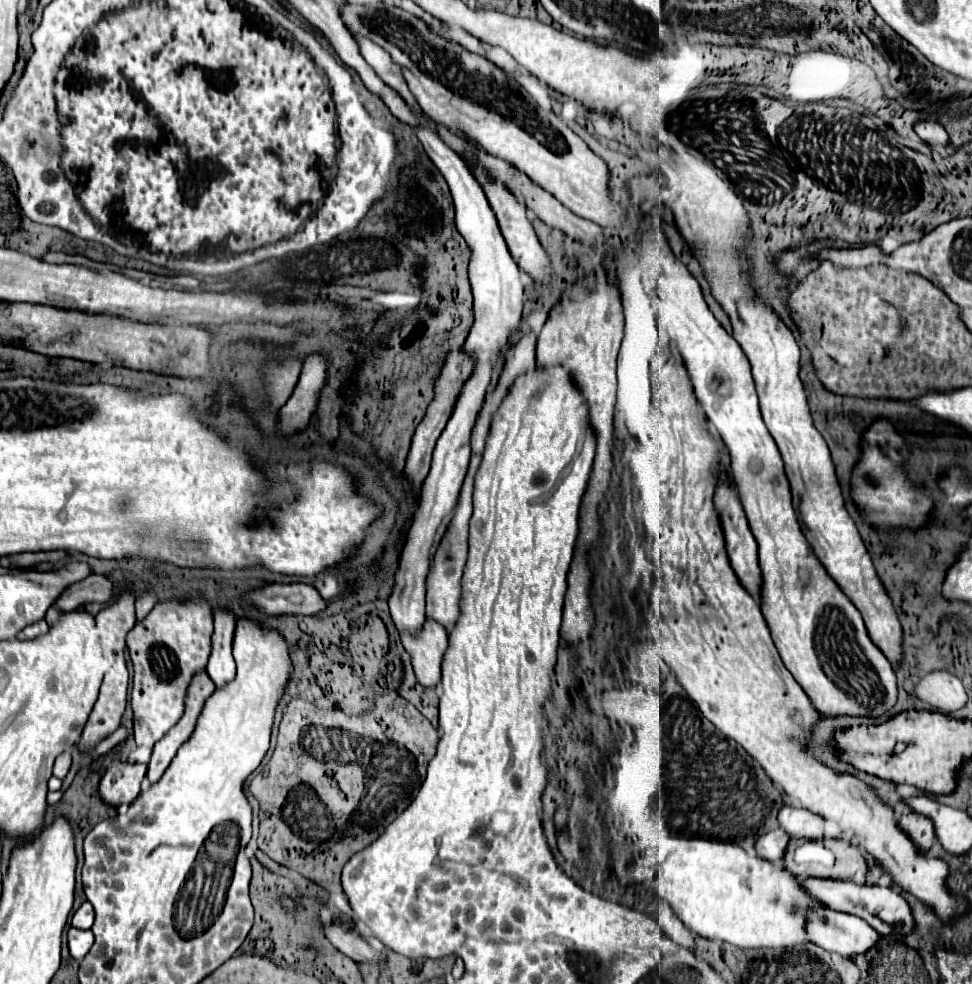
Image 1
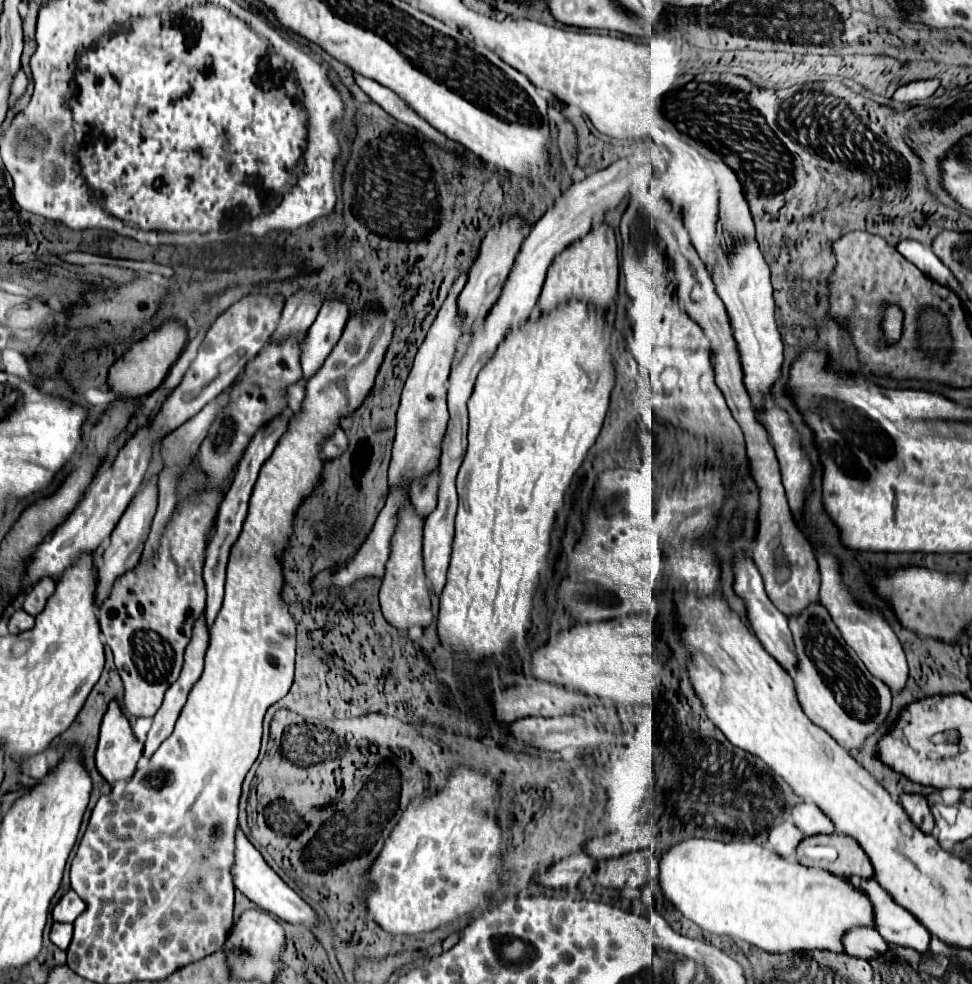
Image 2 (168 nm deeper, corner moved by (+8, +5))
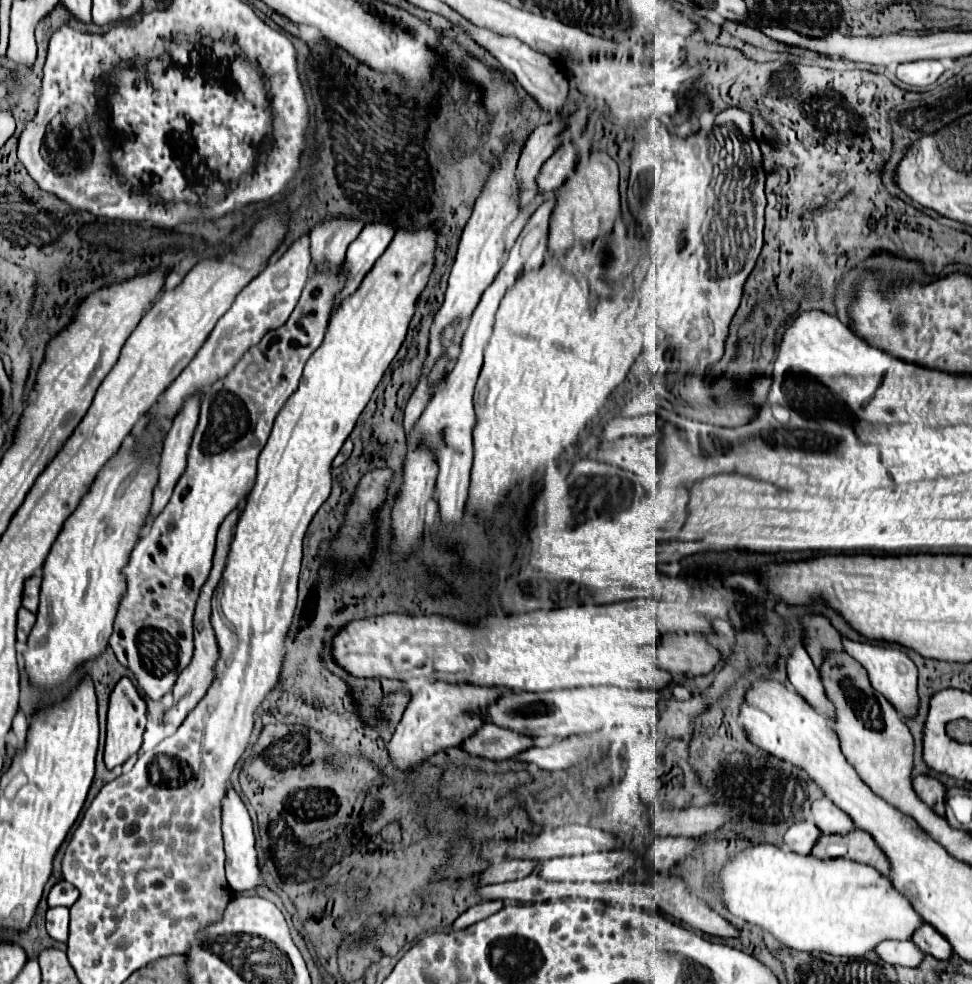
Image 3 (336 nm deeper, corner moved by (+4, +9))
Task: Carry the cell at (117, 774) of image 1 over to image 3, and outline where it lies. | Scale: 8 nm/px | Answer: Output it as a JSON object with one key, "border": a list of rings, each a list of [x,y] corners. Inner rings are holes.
{"border":[[[120,678],[110,694],[110,708],[108,708],[108,736],[106,736],[106,750],[104,750],[104,762],[106,768],[122,766],[132,754],[138,752],[142,744],[142,734],[146,726],[146,702],[132,684],[130,678]]]}

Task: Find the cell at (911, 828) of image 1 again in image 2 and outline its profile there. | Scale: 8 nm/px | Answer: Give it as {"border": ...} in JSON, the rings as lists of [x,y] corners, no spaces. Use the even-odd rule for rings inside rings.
{"border":[[[902,794],[900,804],[906,810],[906,814],[910,816],[910,820],[916,822],[916,826],[924,834],[932,834],[934,818],[932,818],[932,812],[930,812],[928,802],[926,802],[924,796],[920,796],[920,794]]]}

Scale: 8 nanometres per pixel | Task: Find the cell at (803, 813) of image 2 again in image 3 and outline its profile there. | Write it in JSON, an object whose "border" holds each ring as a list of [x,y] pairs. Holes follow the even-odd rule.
{"border":[[[828,798],[814,802],[812,820],[820,826],[822,834],[848,834],[854,828],[850,816],[844,814],[844,810],[838,810],[838,806]]]}

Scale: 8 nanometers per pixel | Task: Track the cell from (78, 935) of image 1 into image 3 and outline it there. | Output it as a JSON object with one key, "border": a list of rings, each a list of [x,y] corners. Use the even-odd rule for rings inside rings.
{"border":[[[48,908],[46,930],[54,940],[66,942],[66,938],[68,938],[68,908]]]}

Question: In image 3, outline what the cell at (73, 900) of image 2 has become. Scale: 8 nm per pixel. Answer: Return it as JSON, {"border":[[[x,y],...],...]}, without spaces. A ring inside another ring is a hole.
{"border":[[[60,880],[58,884],[54,884],[50,888],[50,894],[48,894],[48,906],[70,906],[78,900],[78,890],[66,882],[66,880]]]}

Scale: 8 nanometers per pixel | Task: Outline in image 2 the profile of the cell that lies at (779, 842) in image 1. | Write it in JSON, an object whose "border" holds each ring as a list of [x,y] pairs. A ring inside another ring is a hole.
{"border":[[[782,822],[770,828],[770,834],[768,834],[768,846],[772,846],[772,850],[782,858],[792,856],[800,840],[802,840],[802,834],[792,822]]]}

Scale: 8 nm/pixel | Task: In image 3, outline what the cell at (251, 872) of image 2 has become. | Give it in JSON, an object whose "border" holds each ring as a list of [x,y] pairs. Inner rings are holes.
{"border":[[[228,788],[222,798],[222,834],[224,834],[224,852],[226,852],[226,880],[234,892],[244,892],[250,888],[256,888],[262,884],[260,870],[258,870],[258,858],[254,848],[254,832],[252,832],[252,820],[250,814],[240,800],[240,796],[234,792],[234,788]]]}

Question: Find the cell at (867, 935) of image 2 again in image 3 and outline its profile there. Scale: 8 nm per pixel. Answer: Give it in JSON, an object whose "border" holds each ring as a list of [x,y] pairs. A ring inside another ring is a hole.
{"border":[[[898,940],[880,942],[876,946],[876,954],[894,966],[908,968],[918,968],[924,960],[924,952],[914,942],[898,942]]]}

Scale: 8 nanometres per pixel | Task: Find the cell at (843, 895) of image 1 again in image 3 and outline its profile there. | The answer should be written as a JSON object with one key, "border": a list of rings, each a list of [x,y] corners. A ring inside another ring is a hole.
{"border":[[[924,924],[916,934],[914,934],[914,944],[924,952],[924,954],[930,954],[938,960],[950,960],[952,956],[952,946],[950,942],[936,930],[932,928],[930,924]]]}

